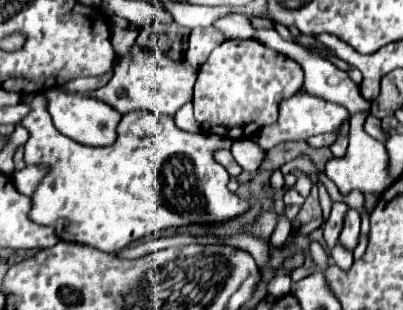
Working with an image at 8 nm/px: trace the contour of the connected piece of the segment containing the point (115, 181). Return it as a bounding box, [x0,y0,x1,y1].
[20,95,250,253]

